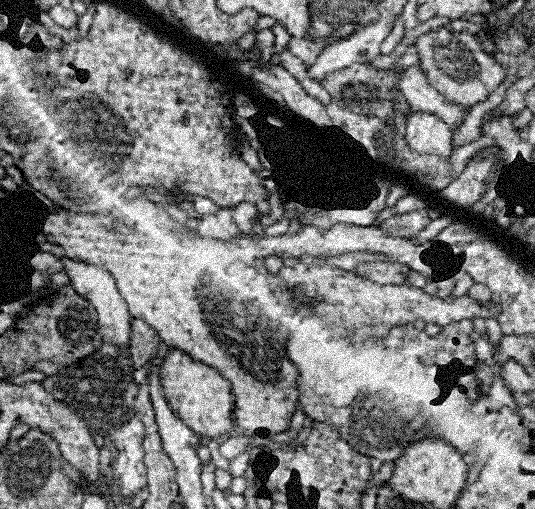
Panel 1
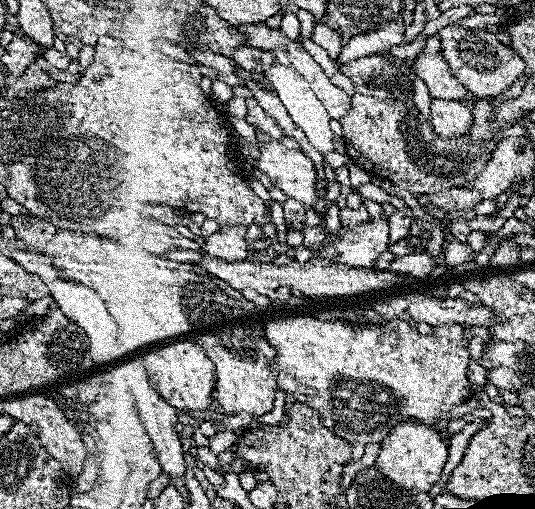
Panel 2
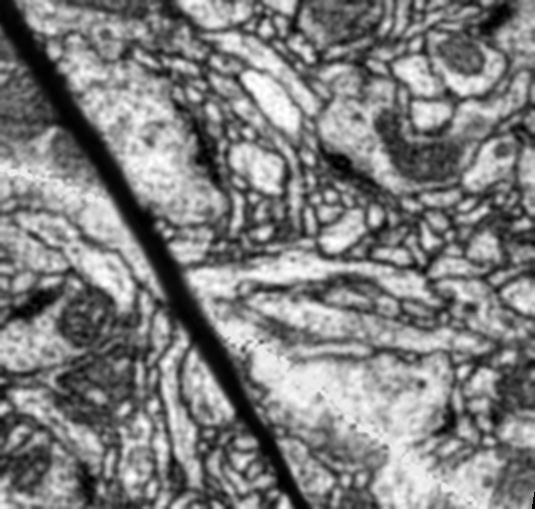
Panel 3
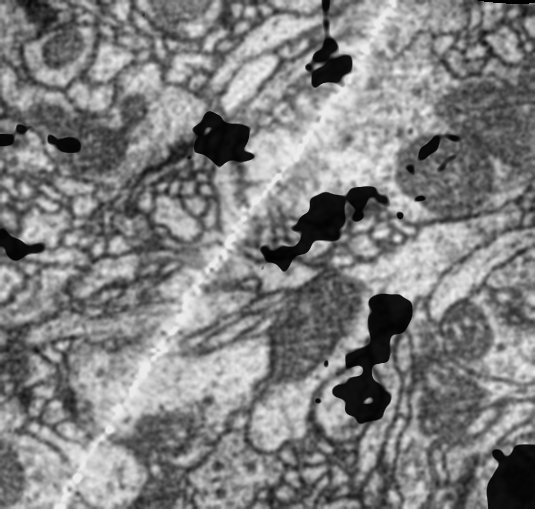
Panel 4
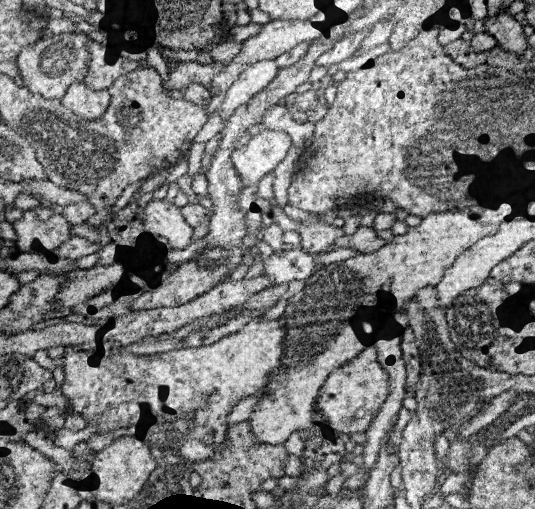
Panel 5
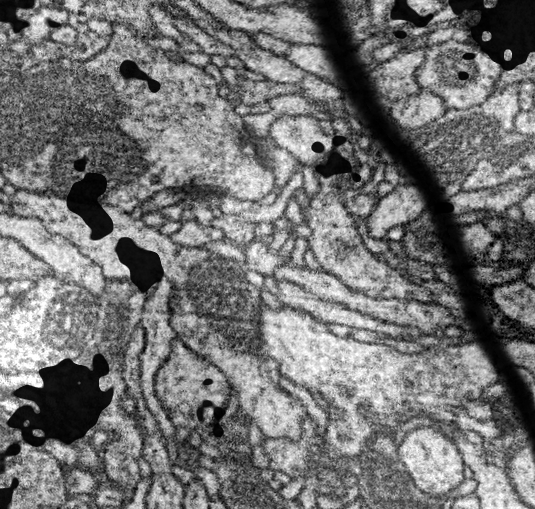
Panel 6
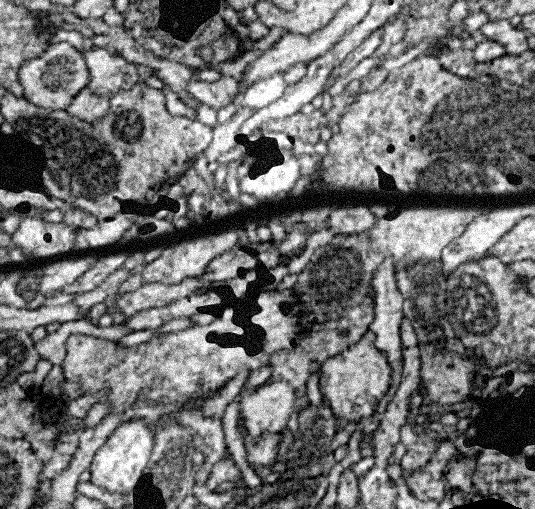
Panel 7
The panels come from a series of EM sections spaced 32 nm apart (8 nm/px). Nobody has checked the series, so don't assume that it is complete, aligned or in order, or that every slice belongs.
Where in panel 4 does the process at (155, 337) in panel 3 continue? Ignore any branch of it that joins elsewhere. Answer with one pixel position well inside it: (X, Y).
(403, 361)

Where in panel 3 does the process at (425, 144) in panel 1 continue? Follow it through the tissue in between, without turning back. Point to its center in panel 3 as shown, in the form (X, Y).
(428, 114)

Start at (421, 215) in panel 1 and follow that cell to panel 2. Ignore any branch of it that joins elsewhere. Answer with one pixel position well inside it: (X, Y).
(421, 266)

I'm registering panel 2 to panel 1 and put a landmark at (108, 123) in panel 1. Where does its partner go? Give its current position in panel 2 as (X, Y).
(112, 159)

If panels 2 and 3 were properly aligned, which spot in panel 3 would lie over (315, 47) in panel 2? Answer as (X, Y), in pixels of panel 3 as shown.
(290, 52)

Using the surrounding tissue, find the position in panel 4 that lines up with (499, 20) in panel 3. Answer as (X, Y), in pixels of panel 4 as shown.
(28, 12)

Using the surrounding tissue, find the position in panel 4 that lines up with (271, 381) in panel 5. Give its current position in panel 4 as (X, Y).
(266, 390)

